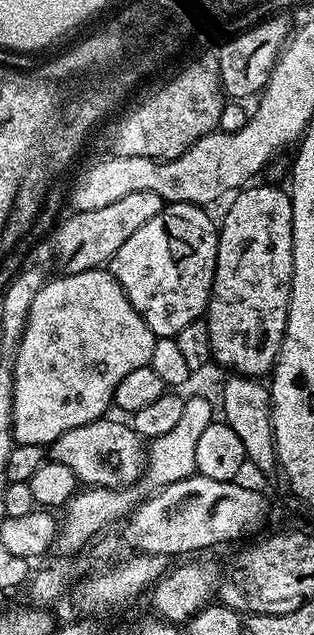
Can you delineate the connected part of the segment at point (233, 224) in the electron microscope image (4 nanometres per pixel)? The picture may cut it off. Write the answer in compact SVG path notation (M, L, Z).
M272 184L245 187L231 197L232 205L218 224L216 277L208 300L206 319L210 326L212 359L238 376L264 378L276 367L284 331L288 325L288 307L292 297L292 197Z

